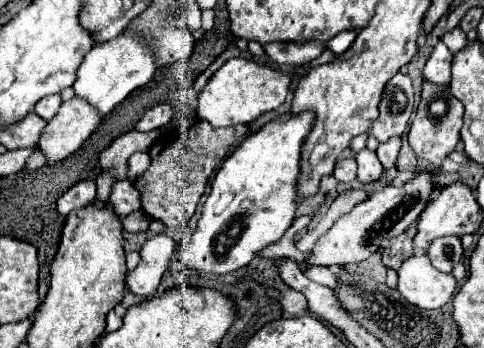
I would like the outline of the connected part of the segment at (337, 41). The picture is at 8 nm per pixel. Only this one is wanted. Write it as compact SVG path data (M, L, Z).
M354 30L342 31L334 40L330 40L330 44L328 44L328 48L332 48L334 52L334 56L338 58L338 56L342 56L342 52L346 52L346 48L350 48L350 44L352 44L357 36L357 33Z

